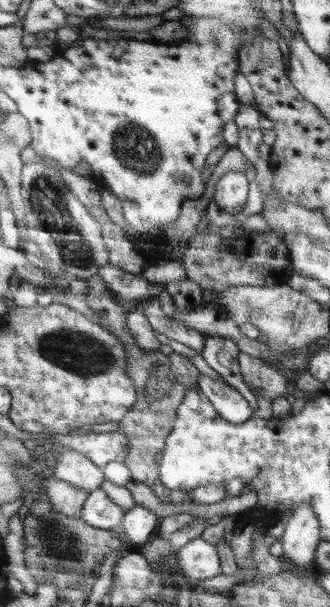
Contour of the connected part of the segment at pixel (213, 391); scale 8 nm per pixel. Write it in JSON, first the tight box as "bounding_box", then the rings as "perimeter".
{"bounding_box":[196,373,255,424],"perimeter":[[[199,373],[196,386],[210,400],[221,418],[233,424],[241,424],[253,416],[255,408],[252,400],[245,399],[236,388],[221,379]]]}

